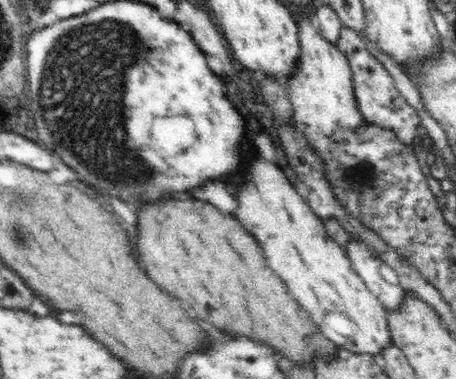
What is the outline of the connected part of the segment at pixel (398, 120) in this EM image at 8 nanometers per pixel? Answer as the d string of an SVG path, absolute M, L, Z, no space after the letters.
M343 26L337 40L337 47L344 53L348 64L352 69L354 94L356 105L366 122L378 127L392 129L404 145L410 145L414 138L418 137L418 126L421 125L420 115L404 98L396 88L392 75L384 68L384 65L373 55L365 45L364 39L354 29Z

